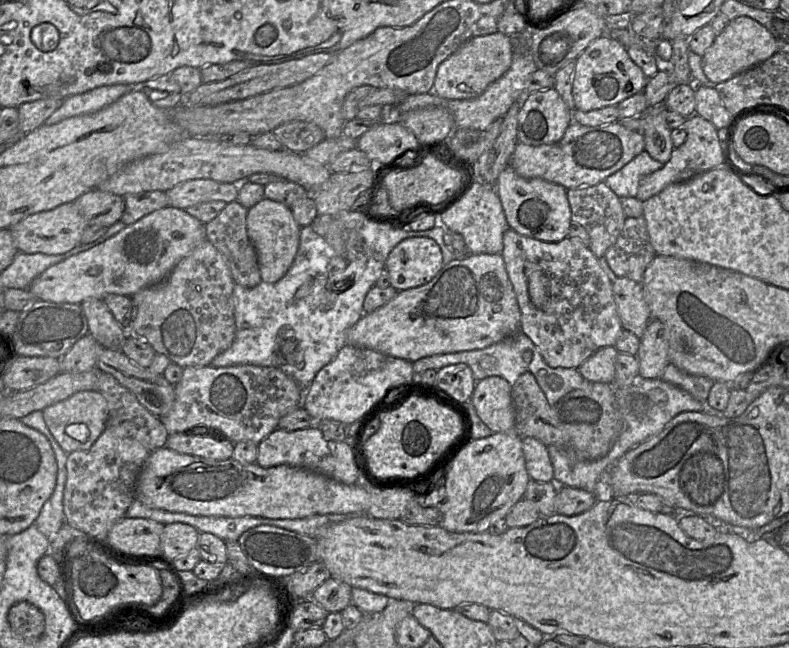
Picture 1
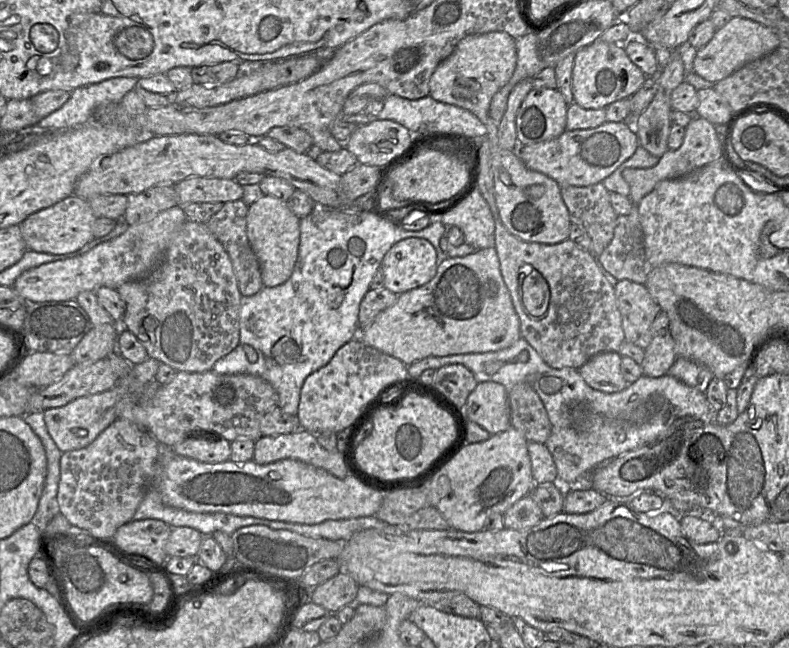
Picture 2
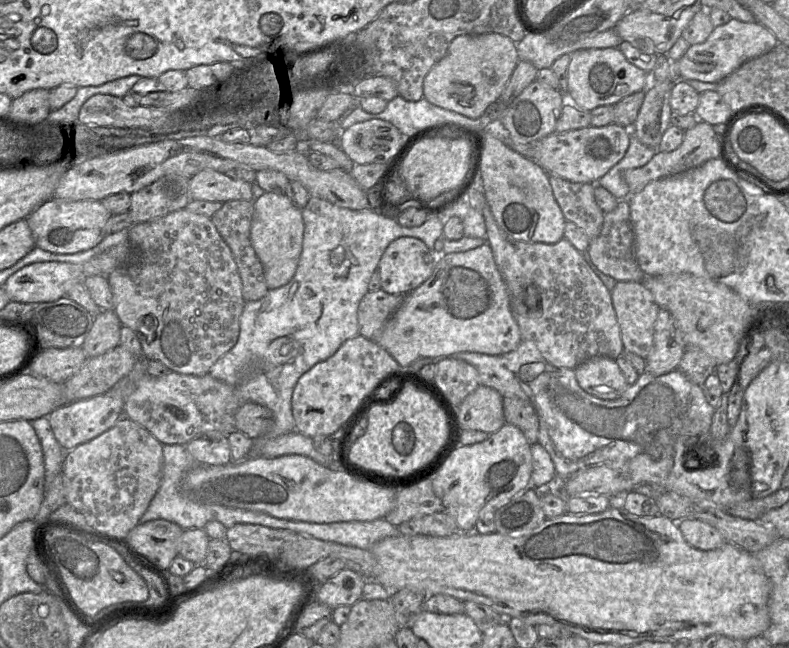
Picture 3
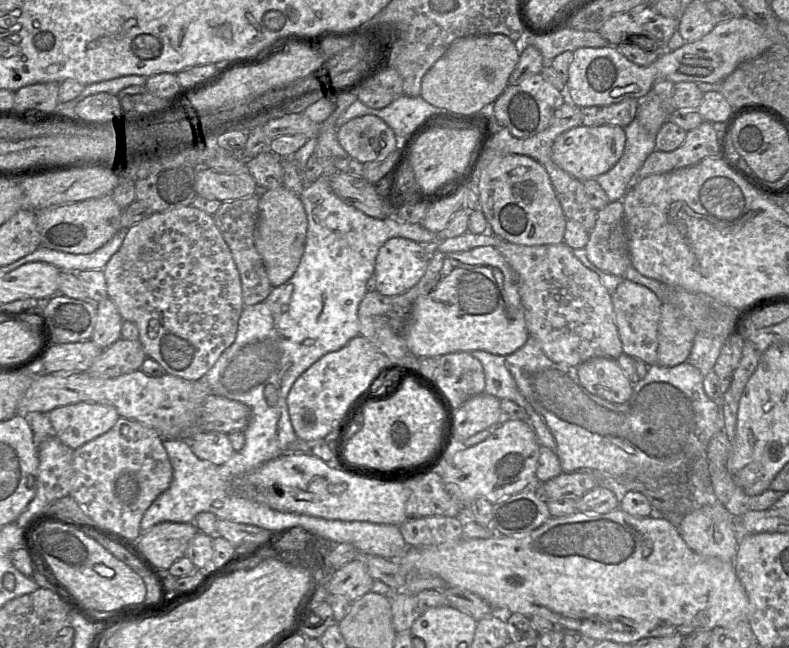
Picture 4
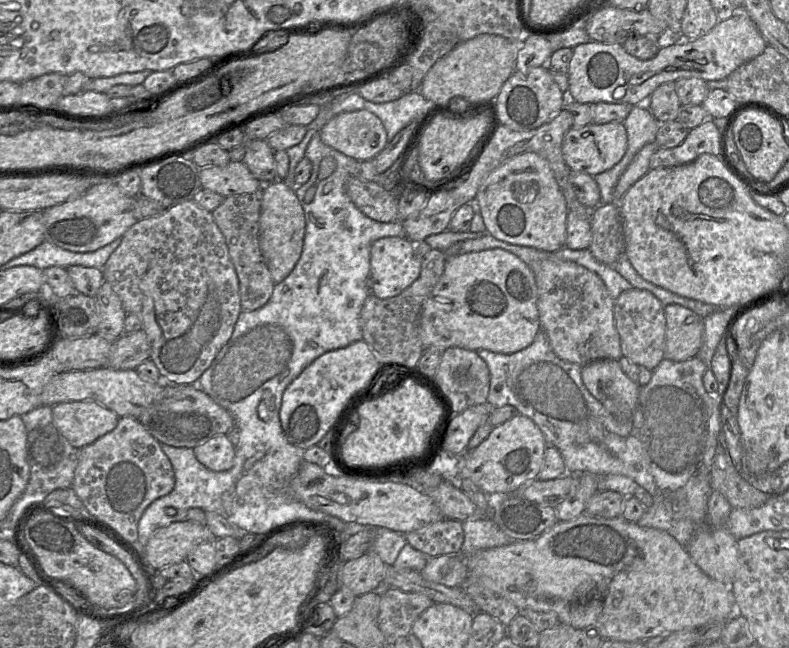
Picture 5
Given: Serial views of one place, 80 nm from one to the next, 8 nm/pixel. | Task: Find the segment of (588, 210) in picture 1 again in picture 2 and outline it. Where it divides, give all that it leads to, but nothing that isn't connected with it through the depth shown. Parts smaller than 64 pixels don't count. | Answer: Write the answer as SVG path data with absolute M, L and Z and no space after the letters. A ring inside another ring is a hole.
M602 183L591 186L561 186L570 222L581 226L591 238L589 252L598 256L611 242L618 214L610 203L610 192Z

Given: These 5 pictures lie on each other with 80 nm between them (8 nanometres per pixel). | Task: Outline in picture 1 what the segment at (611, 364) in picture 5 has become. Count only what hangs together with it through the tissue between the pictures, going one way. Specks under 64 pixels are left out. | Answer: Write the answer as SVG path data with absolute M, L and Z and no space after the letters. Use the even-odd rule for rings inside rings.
M605 347L589 357L579 368L579 373L588 382L612 384L615 379L618 350Z

